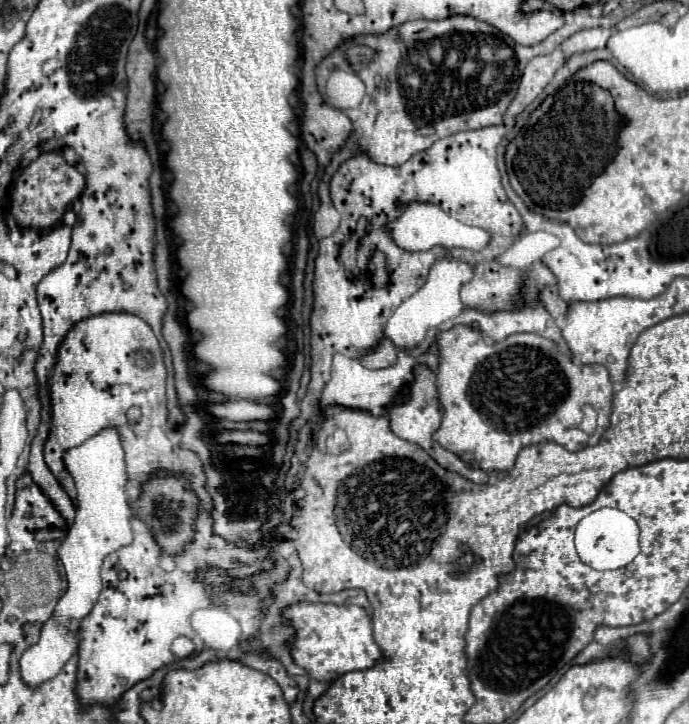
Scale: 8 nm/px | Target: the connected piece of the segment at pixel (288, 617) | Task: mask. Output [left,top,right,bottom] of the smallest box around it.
[282,602,382,682]

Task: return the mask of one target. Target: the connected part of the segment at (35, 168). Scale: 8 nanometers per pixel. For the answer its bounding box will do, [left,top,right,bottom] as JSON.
[10,152,84,232]

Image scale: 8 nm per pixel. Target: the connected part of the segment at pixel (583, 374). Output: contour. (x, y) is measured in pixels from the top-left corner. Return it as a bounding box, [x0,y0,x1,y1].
[432,324,612,472]

